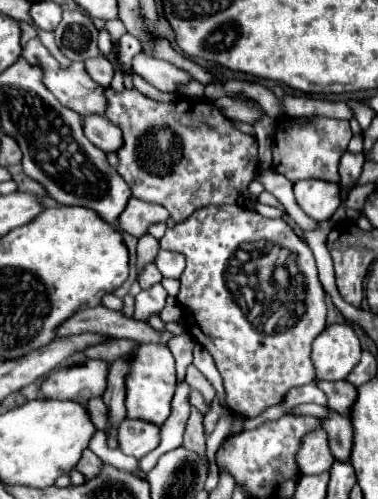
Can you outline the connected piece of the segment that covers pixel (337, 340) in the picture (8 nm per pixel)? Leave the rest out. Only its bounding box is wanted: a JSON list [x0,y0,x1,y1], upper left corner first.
[311,324,361,380]

